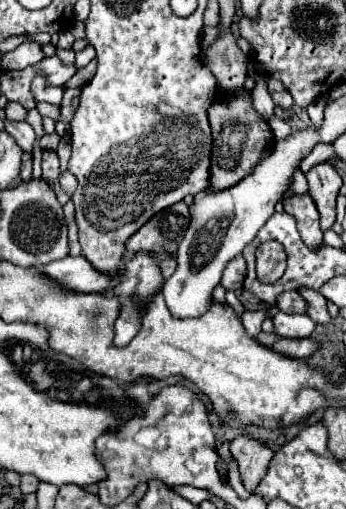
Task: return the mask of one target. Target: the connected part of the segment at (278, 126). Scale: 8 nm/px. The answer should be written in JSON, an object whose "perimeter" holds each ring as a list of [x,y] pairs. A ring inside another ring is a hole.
{"perimeter":[[[274,115],[272,119],[270,119],[270,129],[272,129],[272,133],[274,133],[274,137],[276,137],[276,141],[280,141],[280,137],[282,139],[286,139],[290,133],[292,133],[292,127],[288,125],[288,121],[284,121],[282,117],[278,117],[278,115]]]}

